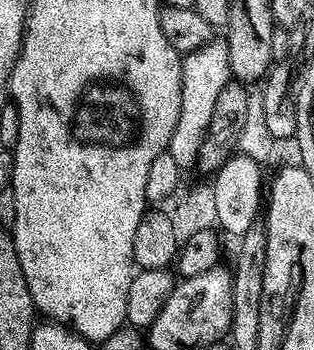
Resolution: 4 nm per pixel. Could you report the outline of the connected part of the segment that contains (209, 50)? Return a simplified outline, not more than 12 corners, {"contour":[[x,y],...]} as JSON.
{"contour":[[225,42],[183,58],[180,121],[168,148],[190,169],[231,82]]}

